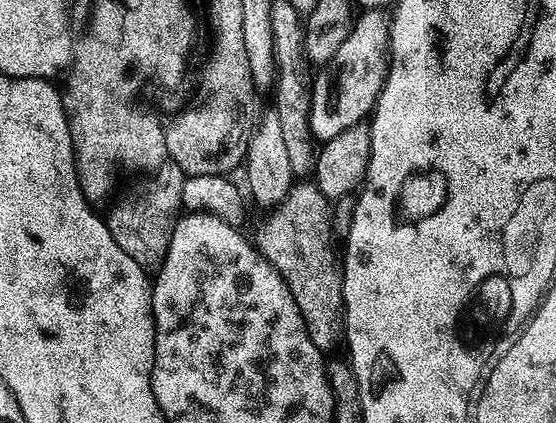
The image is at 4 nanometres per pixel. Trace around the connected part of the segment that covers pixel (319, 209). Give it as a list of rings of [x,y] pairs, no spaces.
[[[298,180],[282,200],[263,213],[266,215],[259,220],[258,227],[252,233],[252,241],[258,251],[288,284],[312,344],[323,352],[329,352],[344,338],[342,270],[339,255],[334,255],[335,243],[330,233],[331,213],[331,199],[324,197],[313,181]]]

